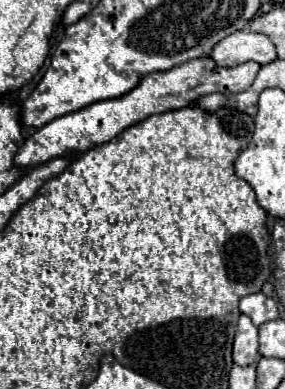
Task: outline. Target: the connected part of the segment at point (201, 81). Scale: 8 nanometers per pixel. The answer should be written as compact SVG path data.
M202 57L202 59L182 63L170 71L164 71L164 73L150 73L140 81L140 85L136 89L132 89L130 93L126 93L118 99L92 103L88 107L82 107L82 109L72 111L68 115L62 115L62 117L46 123L44 127L36 129L36 133L32 133L26 139L26 143L20 147L20 151L16 155L16 165L36 167L36 165L42 165L54 157L68 155L68 151L84 153L90 147L108 143L112 137L122 133L126 127L150 117L154 113L188 107L202 95L246 91L254 83L258 71L260 71L260 63L254 63L254 61L226 69L226 67L218 67L210 57Z

